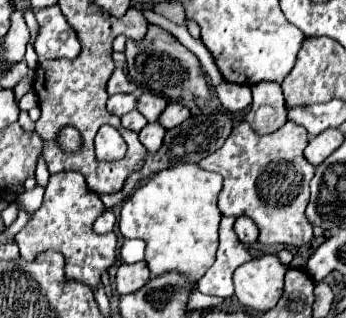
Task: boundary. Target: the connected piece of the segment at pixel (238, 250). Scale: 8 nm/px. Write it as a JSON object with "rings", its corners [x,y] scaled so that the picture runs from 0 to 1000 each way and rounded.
{"rings":[[[639,682],[633,701],[633,774],[627,786],[627,821],[621,833],[581,871],[569,890],[569,909],[587,928],[616,934],[668,934],[673,928],[673,858],[691,833],[737,814],[725,796],[685,758],[676,726],[676,682]]]}

